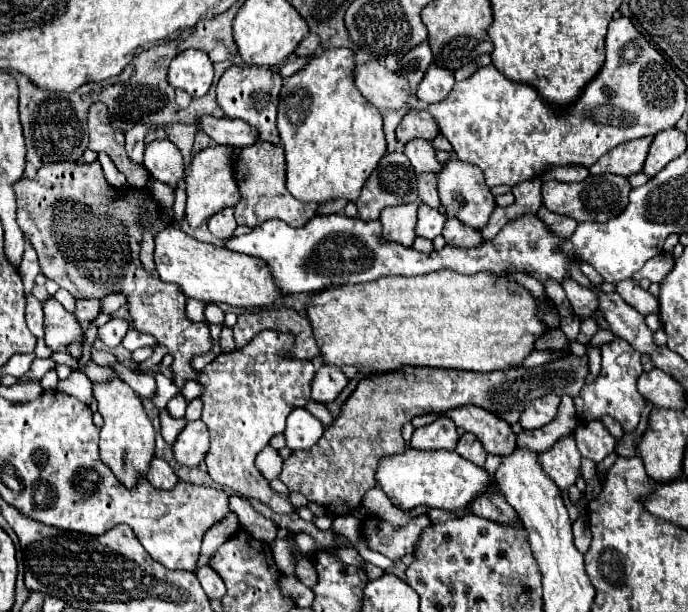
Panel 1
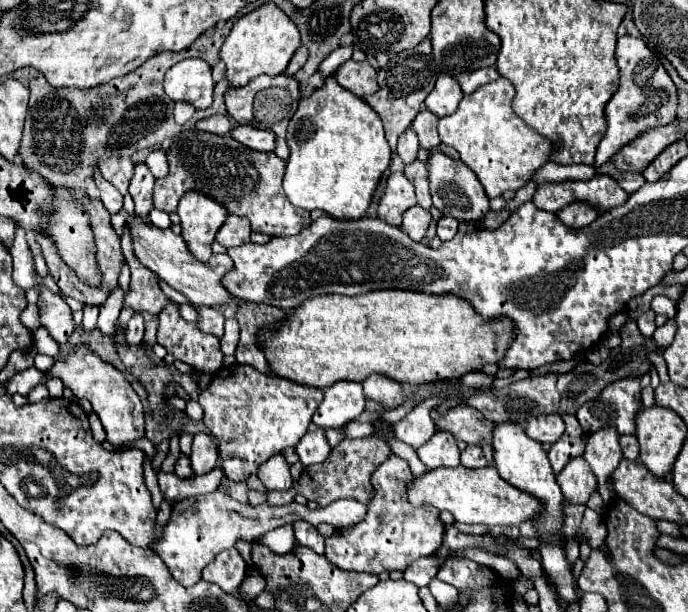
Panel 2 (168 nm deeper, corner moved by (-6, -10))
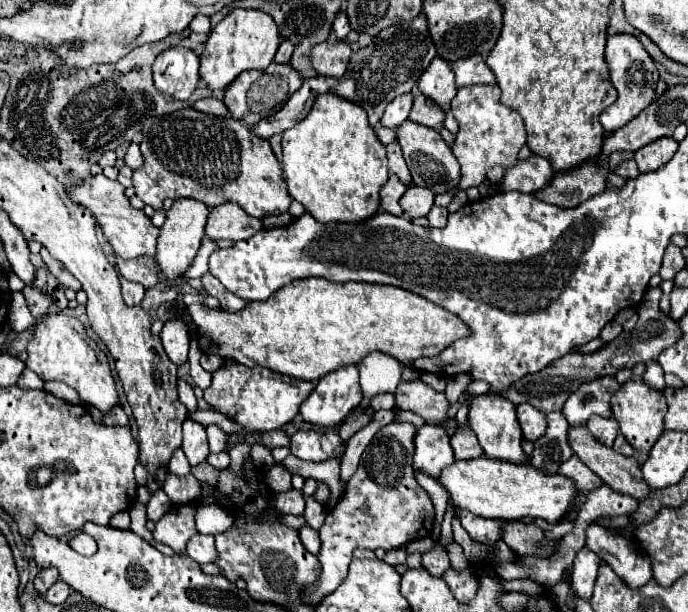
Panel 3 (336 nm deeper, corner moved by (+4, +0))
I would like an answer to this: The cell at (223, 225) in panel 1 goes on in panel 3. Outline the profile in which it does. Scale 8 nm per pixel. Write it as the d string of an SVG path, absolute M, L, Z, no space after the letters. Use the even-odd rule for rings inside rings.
M225 202L217 208L211 208L205 234L207 238L225 238L225 240L245 240L261 230L261 220L251 218L239 204Z

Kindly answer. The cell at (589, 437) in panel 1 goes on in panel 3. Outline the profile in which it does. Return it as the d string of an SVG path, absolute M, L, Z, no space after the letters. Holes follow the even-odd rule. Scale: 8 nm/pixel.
M591 416L587 422L589 432L593 434L595 440L599 440L605 446L613 446L615 436L619 434L619 424L615 418L601 418L601 416Z

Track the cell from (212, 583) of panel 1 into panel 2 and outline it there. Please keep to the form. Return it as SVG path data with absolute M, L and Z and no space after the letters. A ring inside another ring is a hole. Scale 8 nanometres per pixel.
M235 548L219 552L215 560L207 564L203 570L203 580L219 584L229 594L237 592L237 586L243 582L243 578L245 578L245 560Z

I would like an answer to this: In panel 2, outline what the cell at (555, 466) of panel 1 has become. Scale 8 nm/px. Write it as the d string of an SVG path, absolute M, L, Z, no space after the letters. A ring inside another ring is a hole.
M575 458L571 460L559 474L557 474L557 484L561 486L563 496L571 504L585 504L591 494L597 490L597 478L587 466L585 458Z

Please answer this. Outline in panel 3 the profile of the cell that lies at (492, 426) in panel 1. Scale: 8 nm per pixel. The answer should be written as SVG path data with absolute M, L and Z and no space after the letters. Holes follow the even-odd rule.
M421 380L401 382L395 390L397 406L403 410L411 410L419 414L427 424L443 424L449 420L449 400L443 392L433 390L429 384Z

